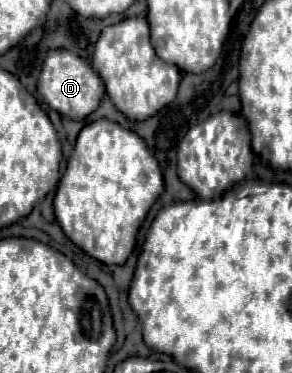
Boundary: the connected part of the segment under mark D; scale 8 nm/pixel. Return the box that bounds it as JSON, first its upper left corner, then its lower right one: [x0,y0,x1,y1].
[38,50,104,120]

